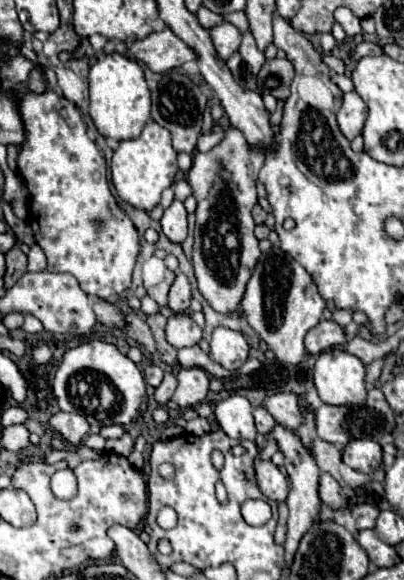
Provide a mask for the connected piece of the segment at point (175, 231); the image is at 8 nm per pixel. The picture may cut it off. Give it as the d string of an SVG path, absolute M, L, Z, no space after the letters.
M173 200L173 204L163 212L161 218L161 228L163 234L171 240L171 242L183 242L187 236L187 212L181 200Z

